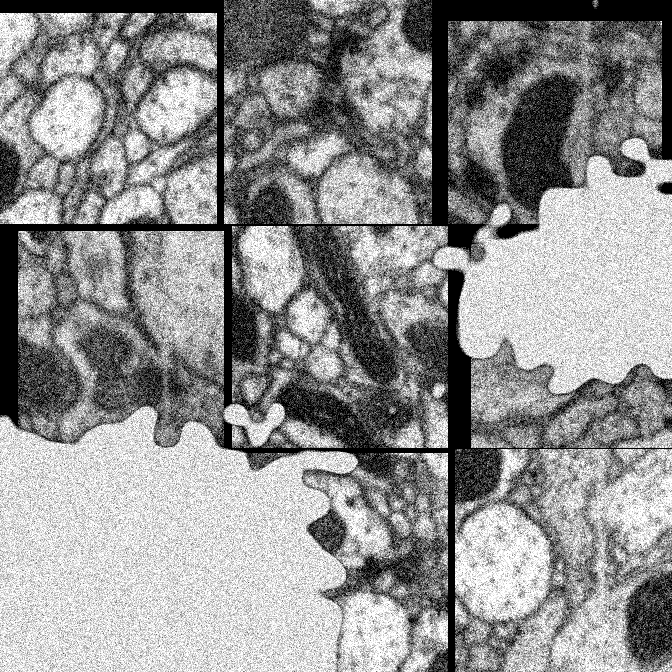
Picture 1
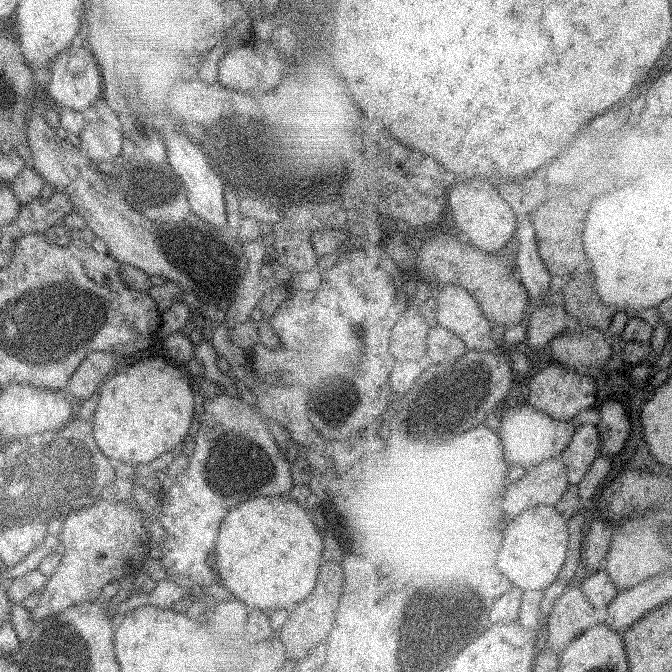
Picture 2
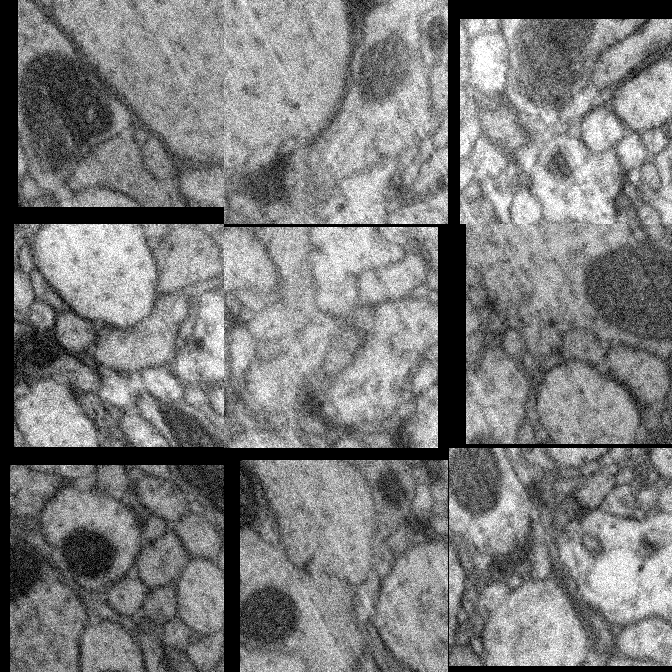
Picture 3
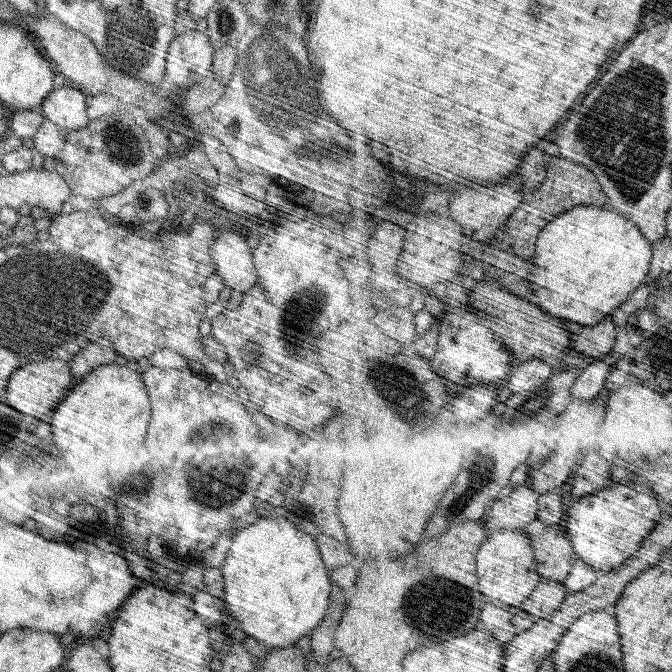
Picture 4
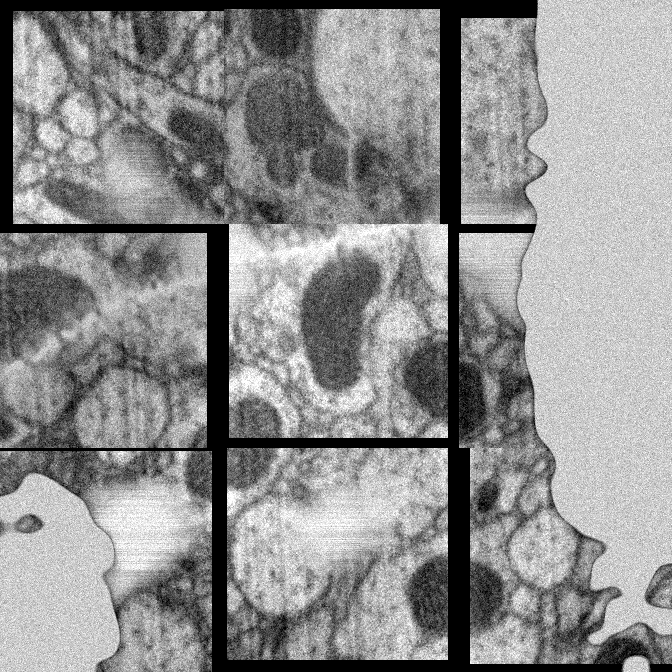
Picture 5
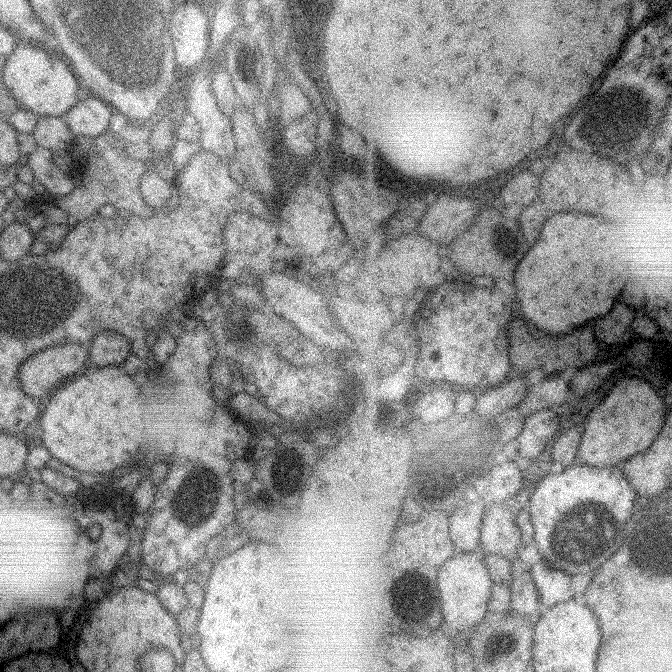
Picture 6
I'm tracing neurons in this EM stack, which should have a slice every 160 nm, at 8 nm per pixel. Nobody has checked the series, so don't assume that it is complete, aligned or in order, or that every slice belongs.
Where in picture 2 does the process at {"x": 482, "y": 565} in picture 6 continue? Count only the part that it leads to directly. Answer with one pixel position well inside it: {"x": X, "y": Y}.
{"x": 535, "y": 549}

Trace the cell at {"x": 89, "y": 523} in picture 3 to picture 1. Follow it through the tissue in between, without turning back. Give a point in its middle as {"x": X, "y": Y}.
{"x": 182, "y": 100}

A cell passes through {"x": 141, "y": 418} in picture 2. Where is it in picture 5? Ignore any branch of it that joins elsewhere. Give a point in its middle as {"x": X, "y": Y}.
{"x": 115, "y": 421}

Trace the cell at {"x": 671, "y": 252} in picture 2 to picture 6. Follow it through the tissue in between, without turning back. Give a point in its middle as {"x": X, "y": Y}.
{"x": 576, "y": 274}

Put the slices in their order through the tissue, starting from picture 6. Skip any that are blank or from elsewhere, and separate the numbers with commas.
6, 3, 4, 5, 1, 2

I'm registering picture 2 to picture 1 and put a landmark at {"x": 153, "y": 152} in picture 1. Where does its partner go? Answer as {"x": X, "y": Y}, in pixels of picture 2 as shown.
{"x": 609, "y": 588}

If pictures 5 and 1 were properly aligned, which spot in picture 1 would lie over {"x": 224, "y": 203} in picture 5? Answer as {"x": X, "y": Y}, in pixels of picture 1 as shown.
{"x": 37, "y": 421}

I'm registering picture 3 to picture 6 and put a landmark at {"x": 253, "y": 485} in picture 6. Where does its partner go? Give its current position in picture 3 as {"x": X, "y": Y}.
{"x": 433, "y": 497}

